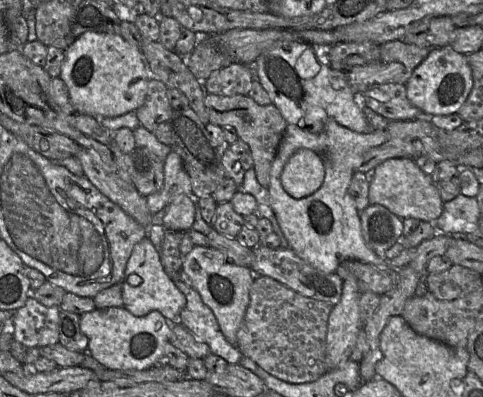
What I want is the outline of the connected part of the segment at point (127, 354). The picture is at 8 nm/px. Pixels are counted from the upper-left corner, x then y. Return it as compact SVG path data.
M126 308L95 309L80 315L80 329L88 339L88 353L111 370L148 370L164 359L170 324L158 311L136 317Z

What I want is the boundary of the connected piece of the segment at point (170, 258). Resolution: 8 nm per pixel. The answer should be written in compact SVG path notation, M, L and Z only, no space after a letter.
M174 231L165 234L161 247L161 263L172 281L179 279L183 262L194 248L187 231Z

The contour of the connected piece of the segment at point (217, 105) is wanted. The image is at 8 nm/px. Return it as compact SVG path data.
M207 93L204 103L211 123L220 127L235 128L238 139L248 144L252 153L253 169L257 181L261 186L267 188L271 166L288 125L278 108L273 103L261 106L249 96L243 95L221 96Z

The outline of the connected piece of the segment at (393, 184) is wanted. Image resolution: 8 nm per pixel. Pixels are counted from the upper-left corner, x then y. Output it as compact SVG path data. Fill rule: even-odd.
M390 158L376 166L370 173L369 203L379 204L401 219L416 218L434 221L443 212L443 201L433 185L430 175L423 173L412 158Z

